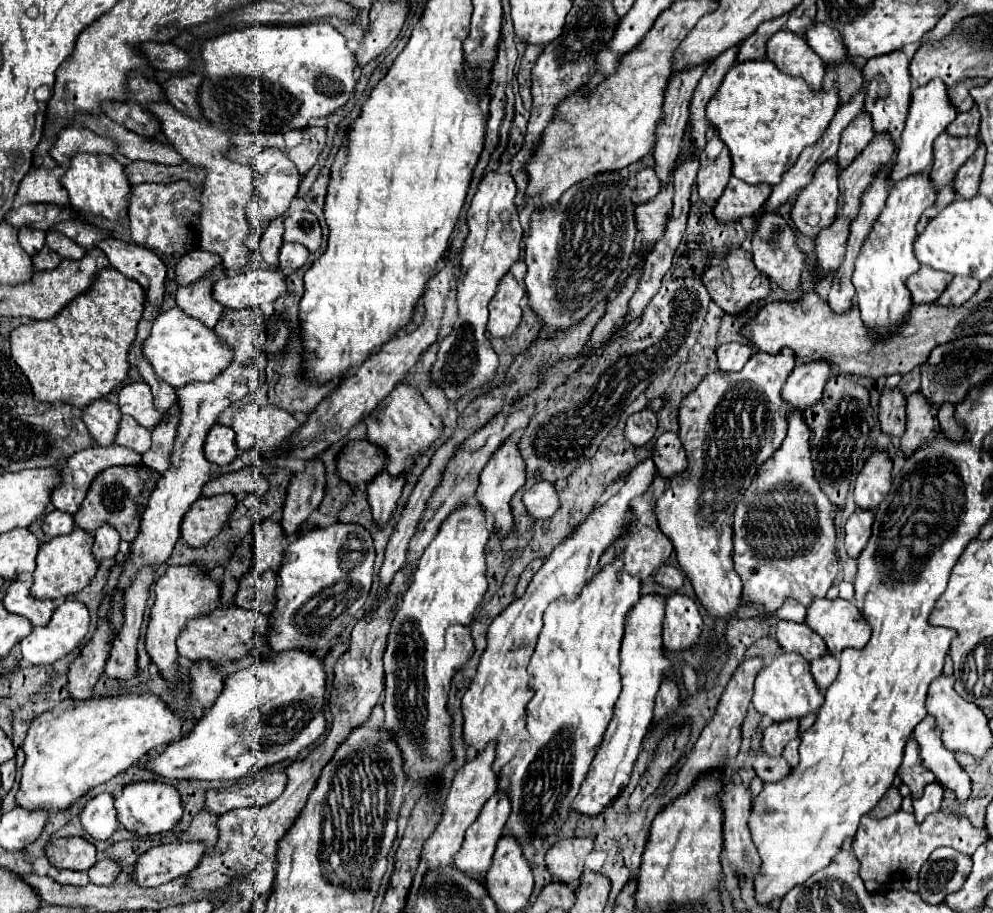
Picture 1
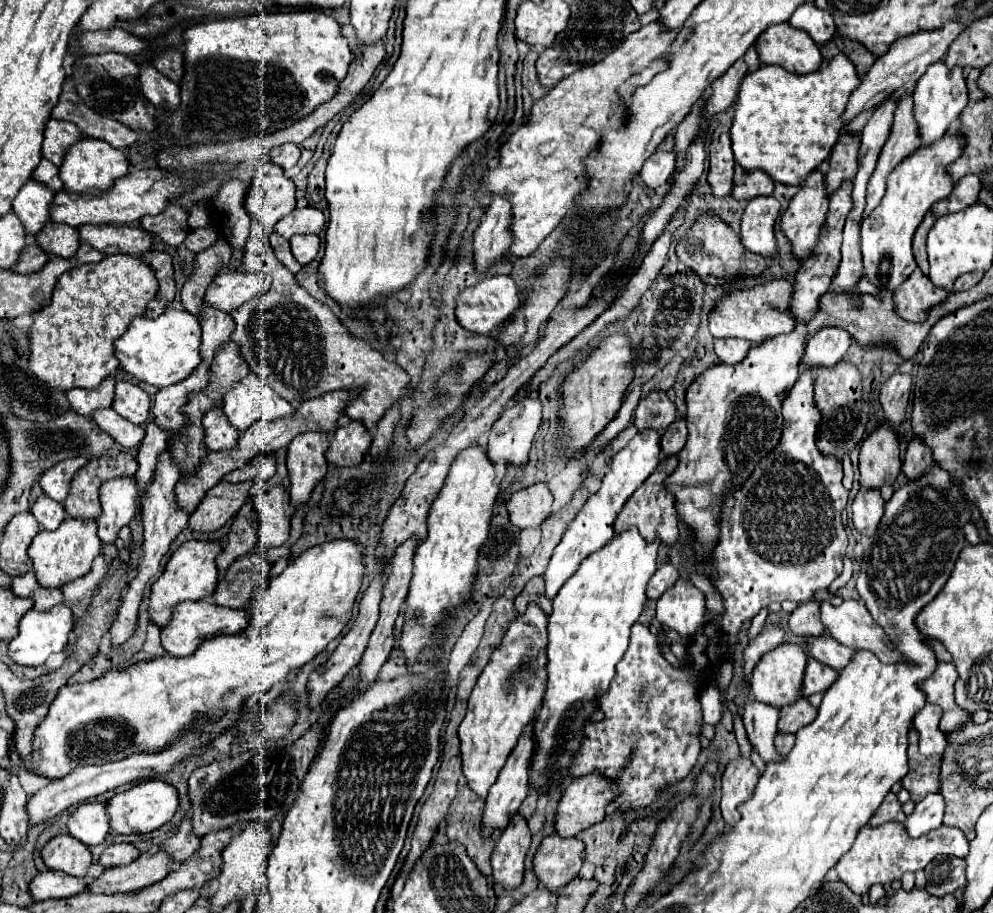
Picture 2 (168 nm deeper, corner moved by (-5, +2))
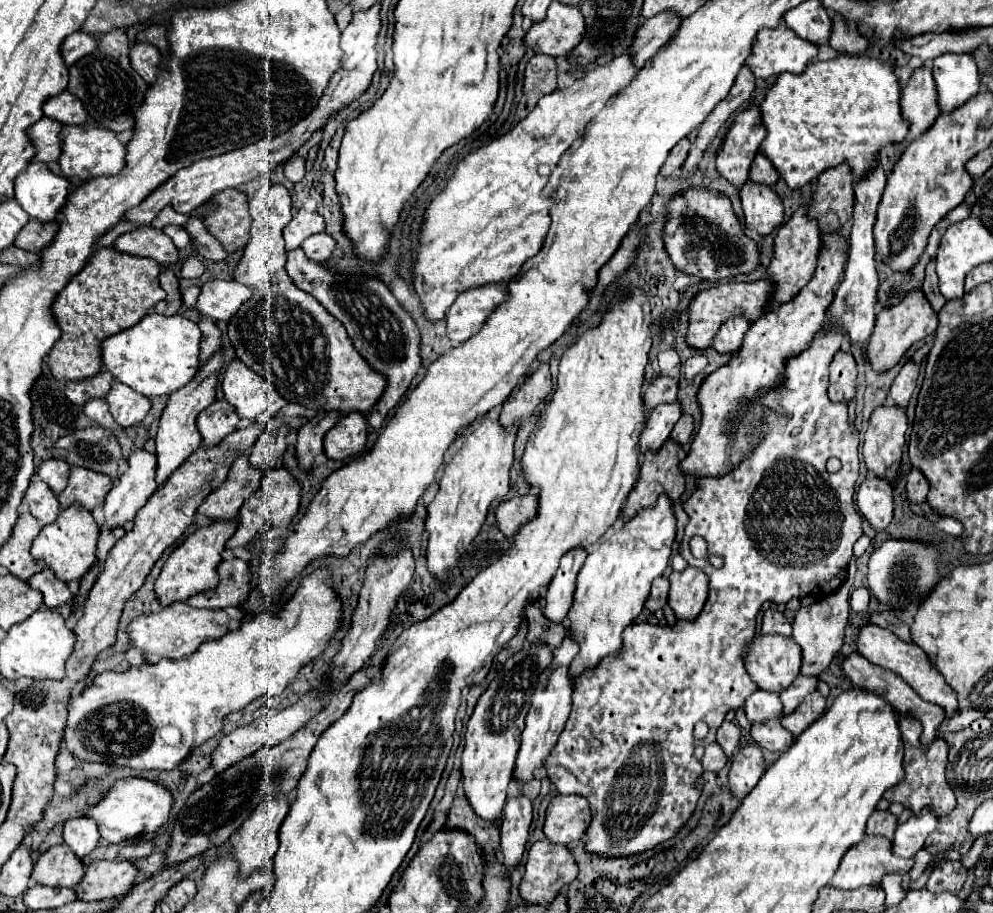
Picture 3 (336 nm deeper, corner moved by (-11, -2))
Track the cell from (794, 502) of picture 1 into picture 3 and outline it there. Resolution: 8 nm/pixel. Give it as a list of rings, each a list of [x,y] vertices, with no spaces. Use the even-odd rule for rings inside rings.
[[[839,327],[819,331],[803,353],[785,363],[781,385],[753,397],[757,403],[777,409],[781,415],[785,413],[785,427],[769,433],[727,475],[697,479],[695,491],[683,503],[689,523],[685,525],[679,553],[691,567],[699,567],[709,577],[709,597],[703,613],[699,613],[695,621],[675,621],[673,627],[651,625],[647,621],[631,623],[623,631],[619,653],[603,657],[601,665],[587,669],[587,673],[575,681],[571,717],[543,767],[559,793],[583,795],[591,803],[593,819],[587,827],[585,853],[601,857],[643,855],[679,833],[701,797],[697,779],[703,775],[703,767],[701,761],[693,757],[693,749],[713,743],[725,713],[741,707],[745,699],[757,691],[757,685],[743,665],[741,651],[755,635],[759,609],[765,601],[785,605],[791,597],[825,597],[845,581],[847,563],[853,557],[853,543],[863,535],[863,517],[853,501],[855,481],[859,477],[859,433],[849,425],[847,403],[833,403],[827,397],[829,363],[843,347],[845,337]],[[829,457],[841,461],[837,473],[825,469]],[[695,535],[707,541],[709,555],[721,555],[725,559],[721,569],[711,567],[707,559],[695,559],[691,555],[689,541]],[[697,721],[709,725],[709,733],[703,741],[693,737],[693,725]],[[563,775],[565,779],[573,777],[573,783],[563,785]]]

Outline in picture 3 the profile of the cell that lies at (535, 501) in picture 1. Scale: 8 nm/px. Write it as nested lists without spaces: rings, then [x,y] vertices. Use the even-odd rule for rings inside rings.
[[[523,495],[523,497],[513,497],[509,501],[503,501],[495,509],[495,523],[499,531],[511,539],[515,531],[527,521],[533,519],[537,513],[537,495]]]

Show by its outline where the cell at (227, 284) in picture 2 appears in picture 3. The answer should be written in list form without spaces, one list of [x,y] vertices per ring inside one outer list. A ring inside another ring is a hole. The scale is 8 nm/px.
[[[209,281],[201,287],[195,309],[215,321],[229,321],[249,297],[251,289],[237,281]]]

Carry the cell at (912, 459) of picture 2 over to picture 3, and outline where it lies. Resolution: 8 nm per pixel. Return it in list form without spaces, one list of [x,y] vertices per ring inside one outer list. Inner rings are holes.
[[[911,469],[907,477],[907,499],[915,505],[921,505],[925,503],[927,493],[929,493],[929,483],[923,477],[923,473],[919,473],[919,469]]]

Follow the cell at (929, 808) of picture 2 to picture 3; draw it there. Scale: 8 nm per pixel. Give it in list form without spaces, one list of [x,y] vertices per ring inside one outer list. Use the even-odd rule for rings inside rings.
[[[923,809],[917,817],[901,823],[891,841],[893,853],[899,857],[913,857],[925,843],[927,835],[935,831],[939,825],[939,817],[931,809]]]

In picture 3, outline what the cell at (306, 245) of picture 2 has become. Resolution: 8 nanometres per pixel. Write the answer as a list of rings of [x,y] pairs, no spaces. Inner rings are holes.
[[[317,233],[317,235],[307,237],[301,247],[303,247],[305,255],[311,257],[313,261],[327,261],[333,255],[335,239],[329,237],[327,233]]]

